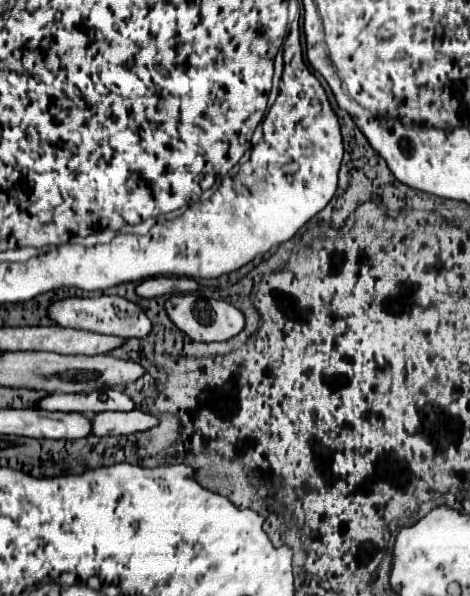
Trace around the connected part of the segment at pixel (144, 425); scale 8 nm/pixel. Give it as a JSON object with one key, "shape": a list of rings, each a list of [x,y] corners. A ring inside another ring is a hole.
{"shape":[[[139,409],[129,413],[99,413],[93,419],[93,433],[103,435],[131,435],[131,433],[143,433],[147,429],[153,429],[159,425],[159,419],[155,415],[143,413]]]}

